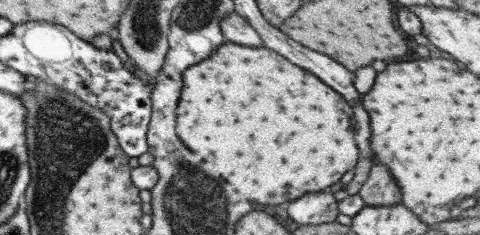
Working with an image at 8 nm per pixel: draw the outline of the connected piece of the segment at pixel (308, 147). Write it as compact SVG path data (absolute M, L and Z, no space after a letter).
M226 42L210 58L184 72L176 132L188 150L192 150L202 164L208 164L212 176L220 176L220 180L234 176L238 192L246 194L248 200L282 204L306 192L320 192L336 184L348 170L354 170L360 152L354 142L352 120L352 106L314 74L294 66L268 48L244 48Z

